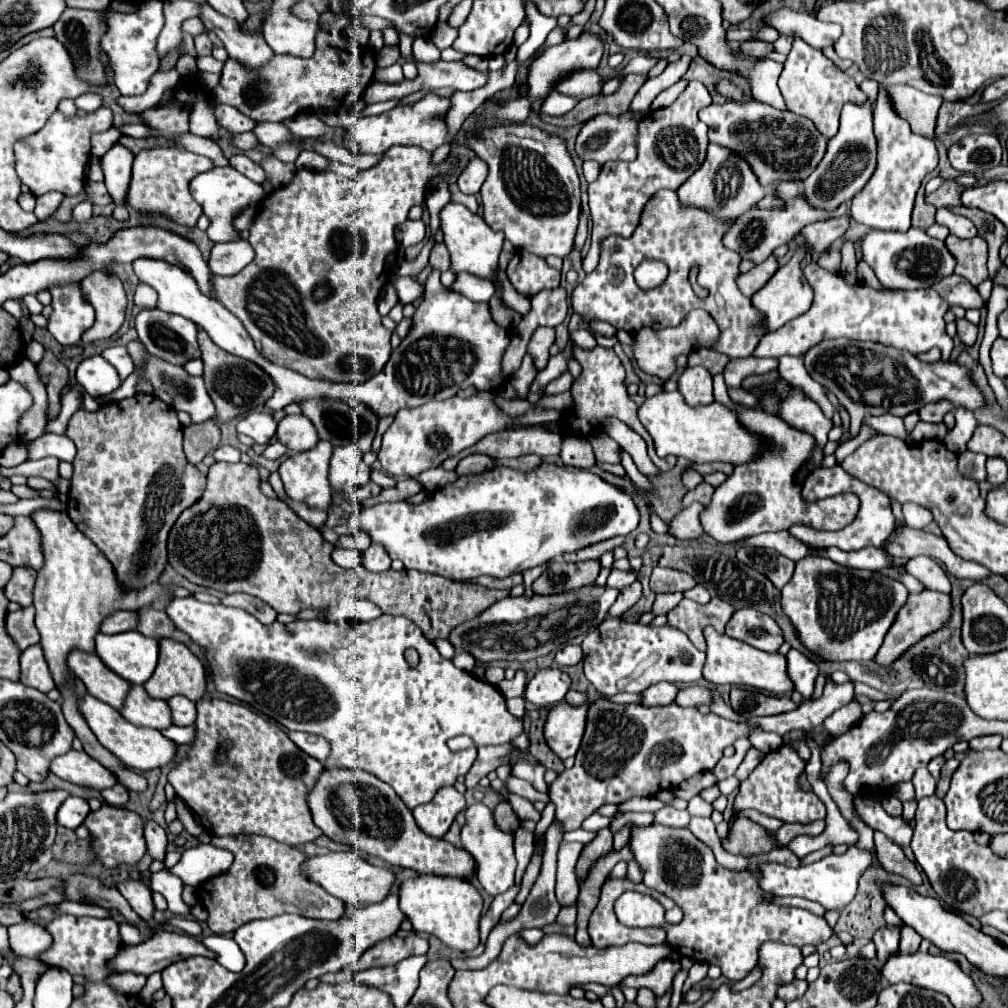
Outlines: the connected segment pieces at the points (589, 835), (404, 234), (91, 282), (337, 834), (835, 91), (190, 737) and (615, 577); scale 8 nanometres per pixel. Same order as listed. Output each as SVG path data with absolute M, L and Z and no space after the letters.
M581 828L564 833L563 840L574 840L583 844L590 843L596 837L596 832L585 831Z
M406 220L398 230L396 230L396 240L400 246L408 248L424 240L426 224L422 220Z
M92 272L80 282L80 292L96 310L96 322L90 334L82 336L84 344L110 338L124 322L126 294L120 278L114 272Z
M334 768L324 770L314 786L314 790L308 794L308 806L314 818L314 824L334 842L350 844L370 856L378 856L380 860L392 864L416 870L418 874L440 874L440 876L454 876L454 878L466 878L470 880L476 874L476 862L472 854L468 854L462 848L456 848L450 842L440 842L438 838L432 838L424 834L418 824L414 822L412 810L406 808L406 804L396 796L392 786L384 784L376 776L364 772L364 770L348 770L348 768Z
M792 36L792 50L784 62L784 70L778 80L778 88L784 96L786 108L790 112L796 112L800 116L810 118L816 128L826 136L832 138L838 132L838 118L844 102L864 102L866 96L860 92L858 84L842 70L834 66L832 60L828 60L820 50L808 46L798 36Z
M190 724L188 728L172 726L172 728L168 728L168 732L162 732L162 734L178 744L194 744L196 742L196 726L194 724Z
M612 568L610 576L608 576L608 582L606 582L606 586L608 586L608 588L616 588L616 590L622 590L622 588L630 586L634 580L638 580L638 576L636 576L636 574Z

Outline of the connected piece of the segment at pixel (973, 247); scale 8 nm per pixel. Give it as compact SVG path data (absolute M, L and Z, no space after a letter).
M950 234L946 238L946 248L952 252L952 256L956 260L954 274L960 274L966 280L970 280L970 284L974 288L978 288L988 278L988 270L986 270L988 250L986 250L986 242L982 238L976 236L972 240L962 240L962 238Z

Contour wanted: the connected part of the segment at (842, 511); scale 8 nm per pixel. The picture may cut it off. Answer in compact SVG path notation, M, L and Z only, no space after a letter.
M736 408L740 412L740 422L750 430L762 436L772 436L778 444L784 446L782 454L766 452L750 464L740 464L734 468L732 476L720 484L712 496L710 506L702 512L700 520L708 536L718 542L730 544L740 538L756 536L762 532L776 532L786 530L792 524L808 524L812 528L822 530L840 530L850 524L858 512L858 498L854 494L838 494L818 504L806 504L800 498L800 486L794 482L794 474L798 466L808 458L814 446L814 438L806 432L800 432L788 426L784 420L764 412L764 410L750 410L750 408Z

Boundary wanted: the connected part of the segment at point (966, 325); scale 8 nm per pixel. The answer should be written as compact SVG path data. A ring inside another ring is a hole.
M958 318L956 320L956 328L958 328L958 336L960 340L966 344L966 346L972 346L976 342L976 334L978 334L978 328L968 322L966 318Z

